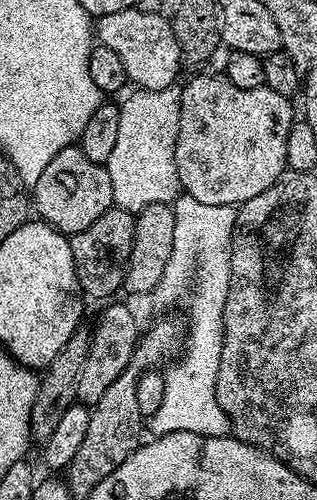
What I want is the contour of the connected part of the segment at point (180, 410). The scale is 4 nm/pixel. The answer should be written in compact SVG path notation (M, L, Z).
M181 194L176 199L172 207L174 213L174 253L170 253L170 261L166 265L166 273L162 273L162 281L158 281L154 292L154 299L157 299L164 307L185 307L188 310L186 314L186 342L182 354L175 360L176 367L167 368L164 380L166 381L166 394L162 397L162 406L158 409L158 413L147 416L146 427L152 430L153 436L165 435L166 433L178 433L185 431L186 433L198 433L206 437L222 437L229 434L232 430L232 422L227 413L222 409L222 405L218 405L216 400L216 382L218 381L218 361L222 361L222 337L224 336L224 306L226 305L226 289L230 285L230 257L232 256L232 234L234 233L234 225L236 224L236 207L227 207L226 205L202 205L202 201L194 201L194 197Z

